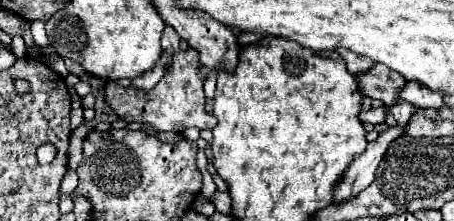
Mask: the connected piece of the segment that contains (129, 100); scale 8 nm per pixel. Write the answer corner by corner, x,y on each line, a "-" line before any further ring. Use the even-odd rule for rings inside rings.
193,48
179,50
173,54
171,68
161,78
161,82
151,90
137,90
137,88
123,88
117,82
105,82
103,86
105,102
113,108
113,112
127,120
127,122
145,122
151,124
159,132
175,132
181,134
185,128
197,126
199,130
211,130
217,124
213,114
205,110
205,94
203,94
203,80
197,76
197,52

